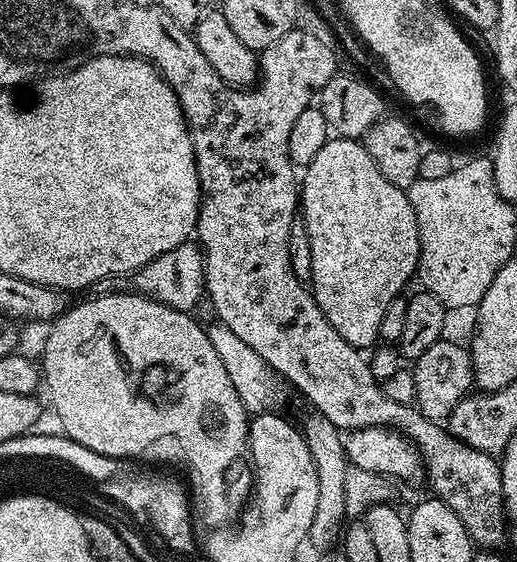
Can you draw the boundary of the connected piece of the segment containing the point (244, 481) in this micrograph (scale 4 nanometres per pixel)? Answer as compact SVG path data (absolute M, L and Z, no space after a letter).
M110 292L107 296L94 296L91 300L82 300L67 307L66 311L49 325L50 333L46 336L46 345L42 348L40 372L44 377L44 392L50 395L49 407L60 414L63 423L63 433L70 436L83 446L91 447L98 454L114 456L116 459L135 462L147 460L150 464L186 464L190 471L188 488L193 493L192 500L196 512L203 516L210 526L226 526L229 520L238 516L238 511L251 499L254 487L254 473L250 462L250 421L247 408L242 404L240 396L232 386L232 379L225 370L224 362L220 360L215 347L209 341L206 328L193 320L190 312L181 312L167 304L156 302L152 298L142 296L139 292Z

